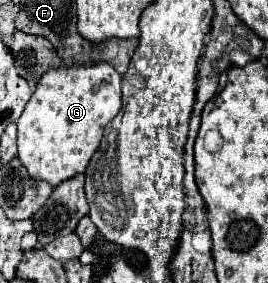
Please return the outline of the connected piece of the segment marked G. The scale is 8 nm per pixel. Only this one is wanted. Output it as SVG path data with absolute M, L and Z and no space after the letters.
M92 64L82 68L52 68L42 76L36 92L18 118L18 158L34 180L58 186L64 180L82 174L98 150L104 126L120 112L122 76L110 64Z

